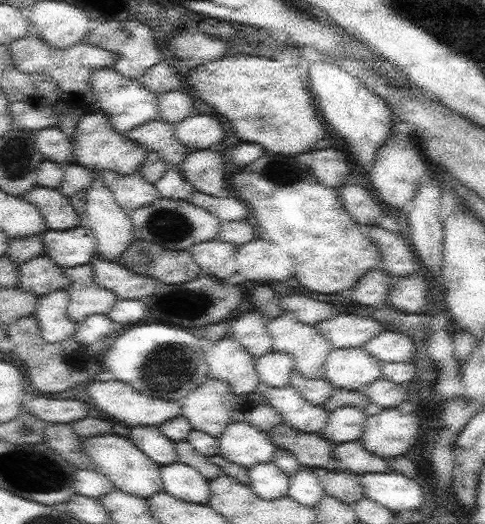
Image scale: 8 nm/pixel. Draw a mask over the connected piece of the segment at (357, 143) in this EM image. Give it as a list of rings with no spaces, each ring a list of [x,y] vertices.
[[[313,63],[309,67],[309,81],[313,95],[317,95],[323,119],[345,141],[347,153],[353,159],[355,167],[363,167],[365,171],[371,171],[377,151],[389,139],[391,127],[395,125],[395,117],[389,103],[385,103],[385,99],[373,93],[367,87],[367,83],[363,83],[353,75],[347,75],[339,63]]]

